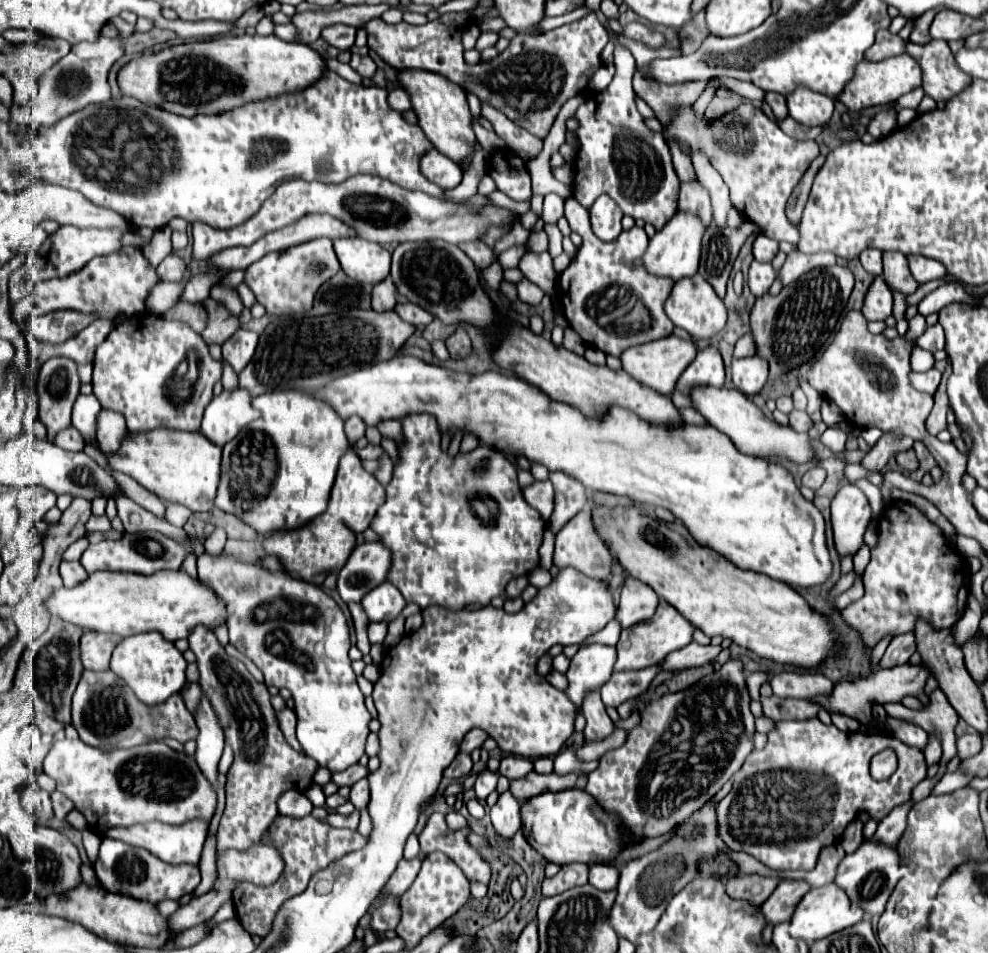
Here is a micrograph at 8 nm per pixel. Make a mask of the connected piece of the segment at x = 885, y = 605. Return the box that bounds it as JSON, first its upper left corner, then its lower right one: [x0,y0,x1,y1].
[841,501,969,651]

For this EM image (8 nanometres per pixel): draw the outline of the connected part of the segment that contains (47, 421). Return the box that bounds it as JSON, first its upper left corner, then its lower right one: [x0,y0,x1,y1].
[37,357,79,441]

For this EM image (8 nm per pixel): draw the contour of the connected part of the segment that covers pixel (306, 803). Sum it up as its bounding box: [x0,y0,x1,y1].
[277,791,313,817]

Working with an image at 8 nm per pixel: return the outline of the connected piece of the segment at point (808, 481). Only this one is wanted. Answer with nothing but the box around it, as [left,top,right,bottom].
[803,465,827,491]

